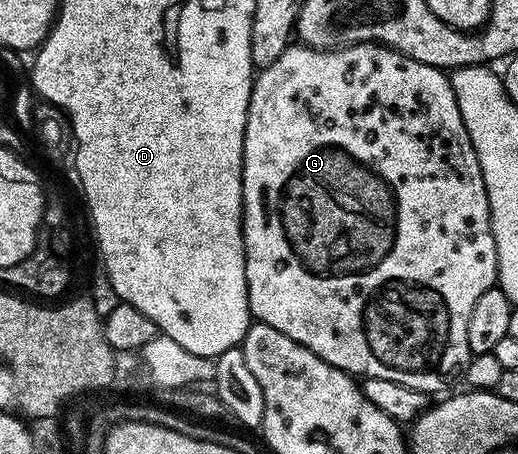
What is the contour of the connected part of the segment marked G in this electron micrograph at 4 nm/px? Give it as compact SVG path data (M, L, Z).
M355 43L349 47L335 49L321 49L303 45L290 45L274 61L274 65L263 68L255 76L252 85L252 96L248 102L248 120L244 126L244 176L242 177L242 193L244 205L242 208L242 222L244 224L244 264L246 265L246 289L248 290L248 310L253 320L270 325L278 329L278 333L286 333L298 345L310 349L322 361L334 365L338 369L348 372L353 377L382 377L386 381L394 381L398 385L406 385L410 389L418 389L425 393L440 391L448 387L456 378L465 374L466 368L473 358L468 348L466 329L470 321L470 312L474 310L474 301L486 293L486 289L497 286L498 272L496 270L496 242L492 232L492 210L488 204L488 190L484 184L484 174L476 156L474 145L470 141L470 133L462 121L462 113L458 109L458 101L454 97L452 80L439 67L431 67L422 61L414 61L414 57L406 57L393 47L383 47L380 43Z

